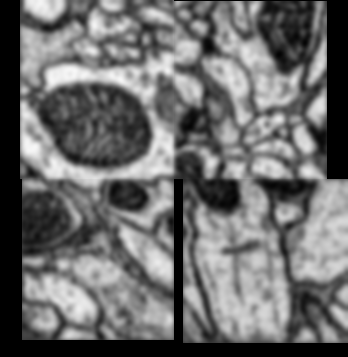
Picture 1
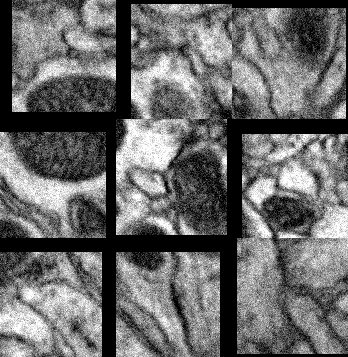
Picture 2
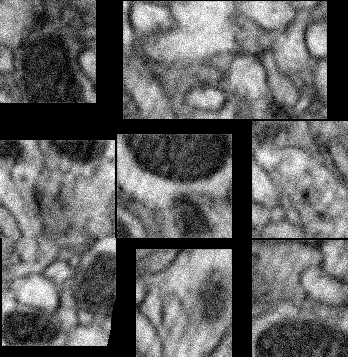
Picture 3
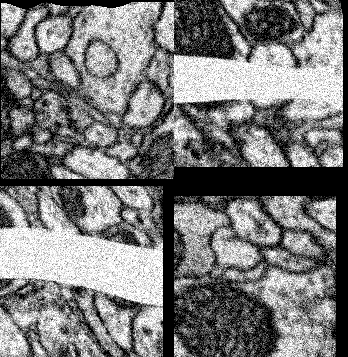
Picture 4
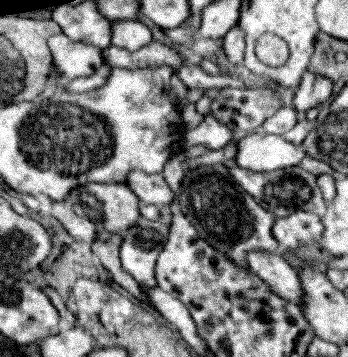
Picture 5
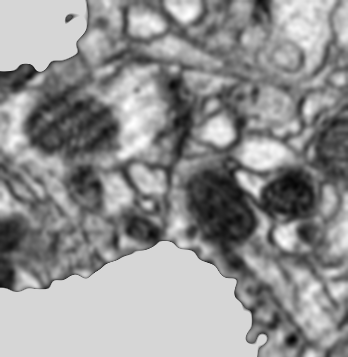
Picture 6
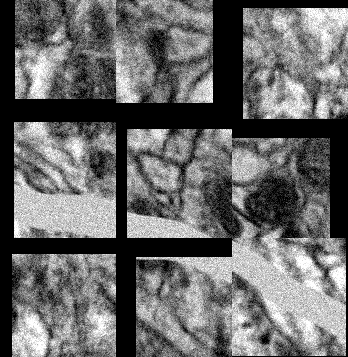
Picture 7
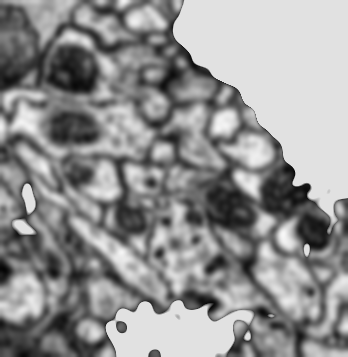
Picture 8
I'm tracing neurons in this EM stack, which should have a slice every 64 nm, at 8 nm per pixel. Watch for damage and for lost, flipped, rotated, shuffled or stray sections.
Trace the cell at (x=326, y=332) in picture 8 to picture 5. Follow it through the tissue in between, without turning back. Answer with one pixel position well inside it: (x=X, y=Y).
(x=341, y=279)

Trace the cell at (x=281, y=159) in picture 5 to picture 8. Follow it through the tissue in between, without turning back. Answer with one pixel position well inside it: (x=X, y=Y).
(x=255, y=151)

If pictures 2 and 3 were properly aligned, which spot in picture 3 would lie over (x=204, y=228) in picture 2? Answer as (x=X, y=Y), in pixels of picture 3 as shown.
(x=65, y=148)

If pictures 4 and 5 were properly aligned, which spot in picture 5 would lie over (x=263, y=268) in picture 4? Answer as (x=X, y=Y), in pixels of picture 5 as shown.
(x=98, y=74)

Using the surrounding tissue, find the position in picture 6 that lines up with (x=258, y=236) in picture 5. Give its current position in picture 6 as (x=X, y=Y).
(x=255, y=238)

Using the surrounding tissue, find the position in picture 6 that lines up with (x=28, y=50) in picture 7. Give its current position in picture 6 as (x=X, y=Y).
(x=6, y=94)

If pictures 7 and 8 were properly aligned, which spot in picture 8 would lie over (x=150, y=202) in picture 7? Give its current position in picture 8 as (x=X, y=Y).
(x=134, y=209)

